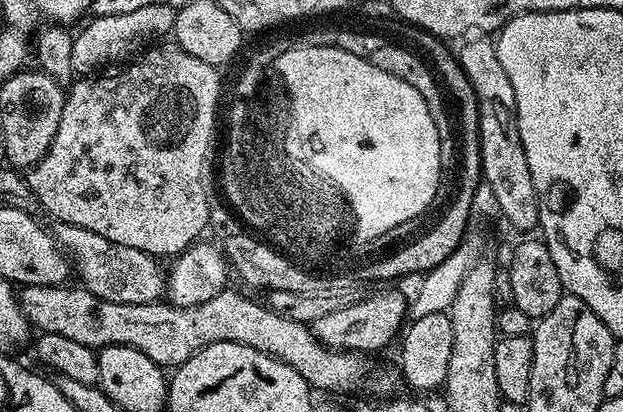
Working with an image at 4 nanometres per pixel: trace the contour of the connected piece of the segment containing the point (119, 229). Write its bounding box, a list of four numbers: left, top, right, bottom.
[25,44,222,256]

